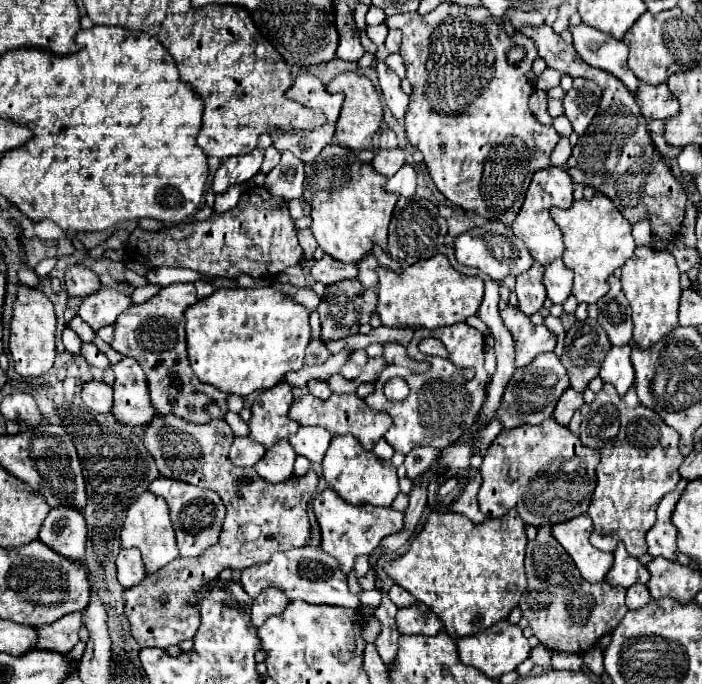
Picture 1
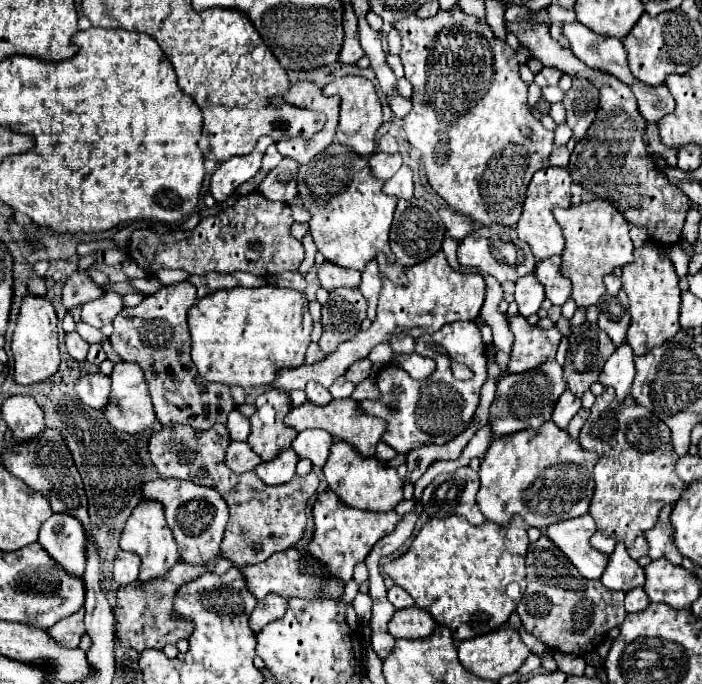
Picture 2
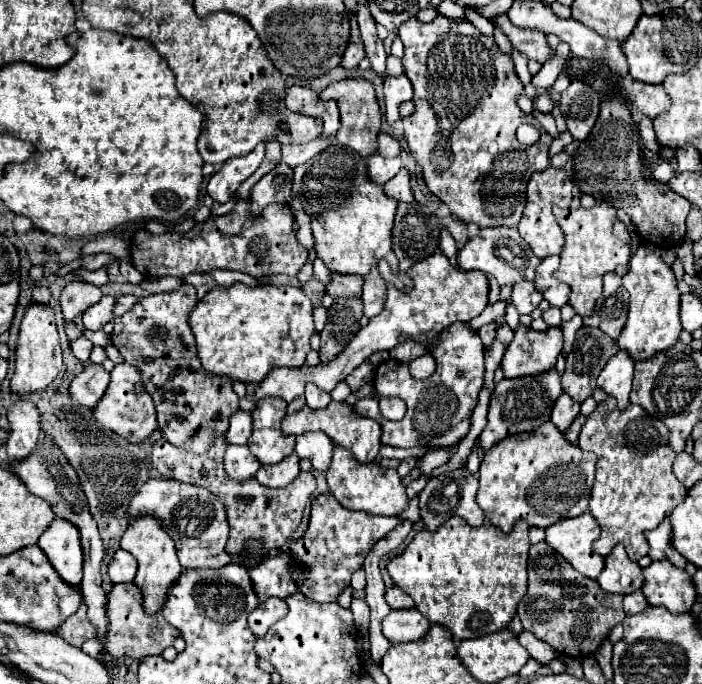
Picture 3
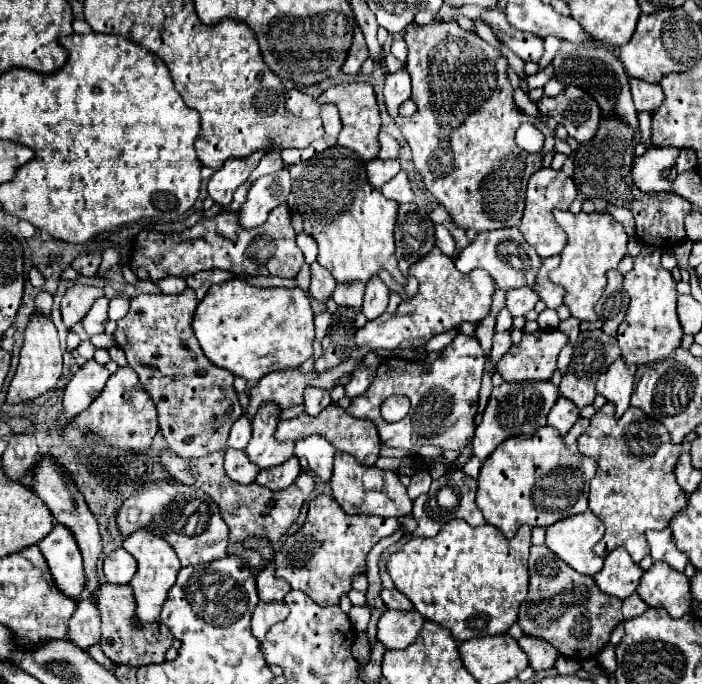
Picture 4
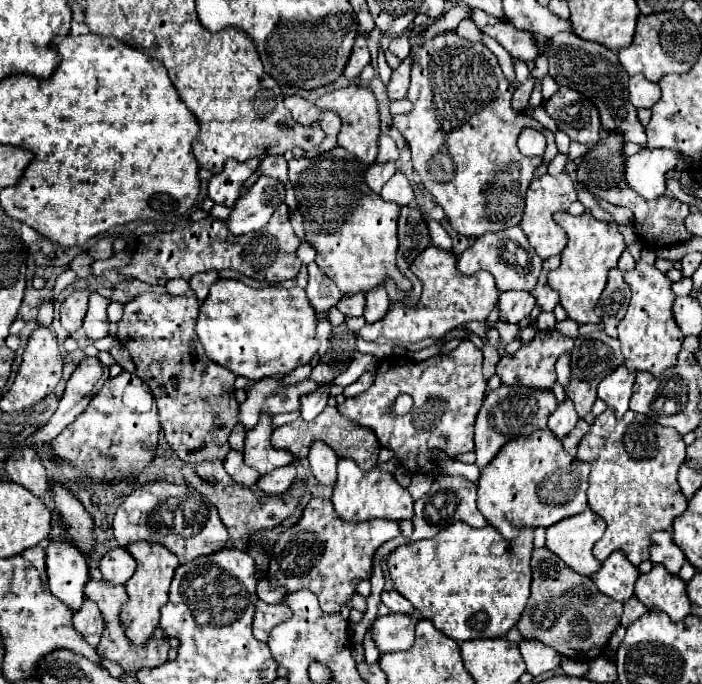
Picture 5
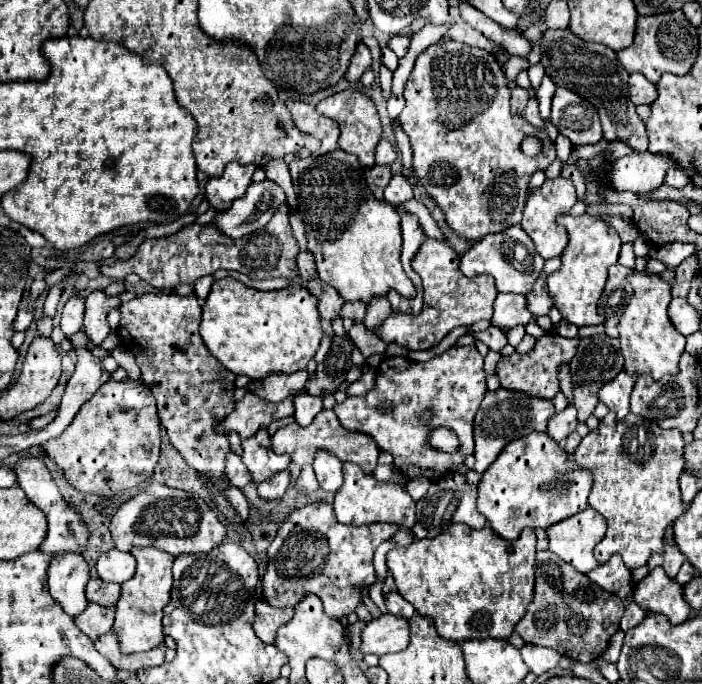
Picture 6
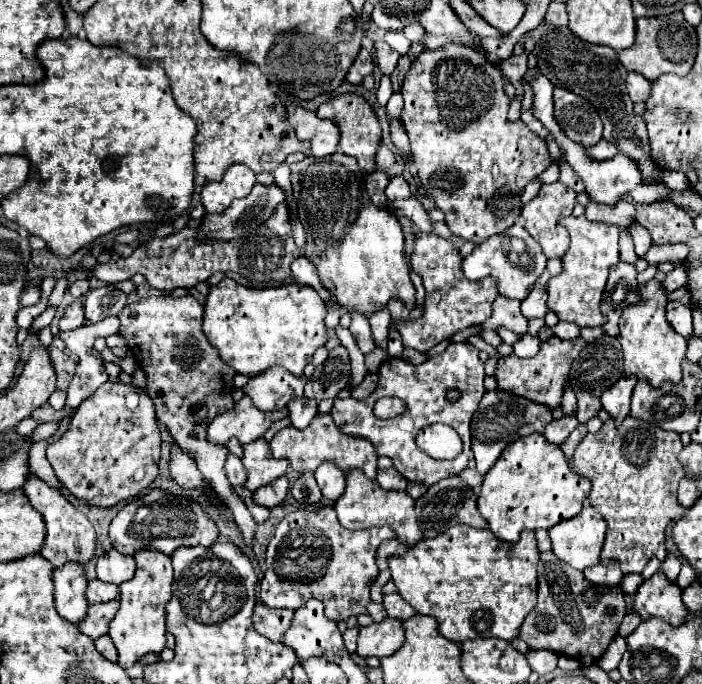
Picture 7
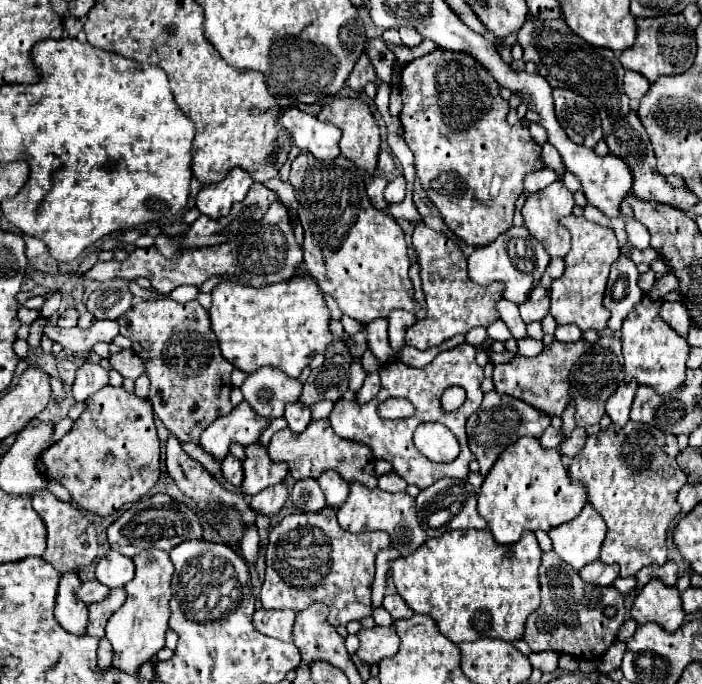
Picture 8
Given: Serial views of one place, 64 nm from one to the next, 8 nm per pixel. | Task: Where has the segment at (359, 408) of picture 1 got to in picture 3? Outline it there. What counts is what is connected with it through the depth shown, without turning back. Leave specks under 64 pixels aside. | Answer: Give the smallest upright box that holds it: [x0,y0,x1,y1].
[282,400,382,462]

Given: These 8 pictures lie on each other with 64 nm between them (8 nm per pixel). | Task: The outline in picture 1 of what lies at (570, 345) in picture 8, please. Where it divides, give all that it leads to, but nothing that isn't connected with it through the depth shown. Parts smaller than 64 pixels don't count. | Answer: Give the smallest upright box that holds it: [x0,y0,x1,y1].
[500,304,554,366]

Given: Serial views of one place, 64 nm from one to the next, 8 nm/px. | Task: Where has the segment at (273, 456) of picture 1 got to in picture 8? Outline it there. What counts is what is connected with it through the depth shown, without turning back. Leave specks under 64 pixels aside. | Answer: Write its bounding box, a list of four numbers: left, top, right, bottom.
[250,482,288,516]

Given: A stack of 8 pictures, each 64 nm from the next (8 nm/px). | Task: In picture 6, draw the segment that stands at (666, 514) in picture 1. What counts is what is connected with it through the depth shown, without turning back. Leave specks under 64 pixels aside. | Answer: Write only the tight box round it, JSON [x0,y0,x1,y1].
[648,540,684,578]

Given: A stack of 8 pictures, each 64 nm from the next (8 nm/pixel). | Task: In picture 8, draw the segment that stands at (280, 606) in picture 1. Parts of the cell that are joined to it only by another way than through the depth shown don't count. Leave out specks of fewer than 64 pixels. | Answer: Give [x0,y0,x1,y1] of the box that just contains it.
[254,610,296,642]

